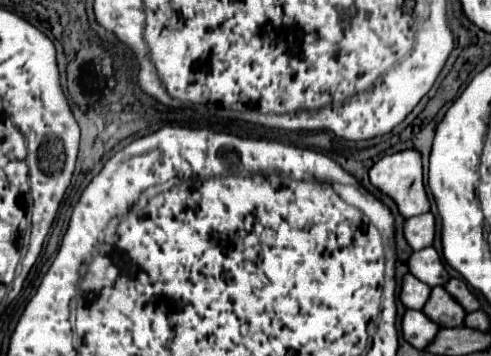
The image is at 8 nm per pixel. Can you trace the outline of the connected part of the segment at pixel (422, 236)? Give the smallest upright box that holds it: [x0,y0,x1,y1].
[404,212,436,250]

